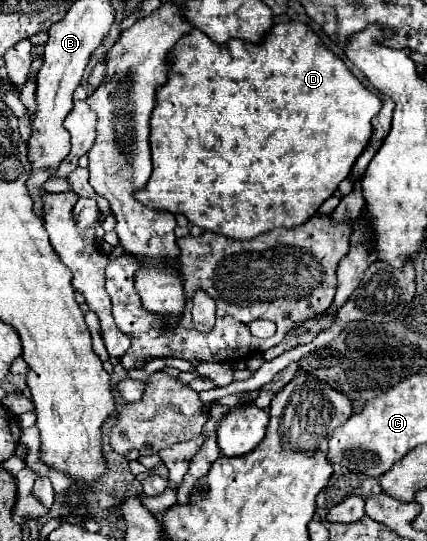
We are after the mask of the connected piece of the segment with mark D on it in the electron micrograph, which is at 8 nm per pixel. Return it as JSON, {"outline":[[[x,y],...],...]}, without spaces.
{"outline":[[[299,21],[277,23],[261,45],[253,45],[243,39],[231,39],[219,45],[211,41],[203,31],[193,29],[191,35],[175,43],[175,47],[169,51],[167,61],[171,65],[167,83],[157,93],[157,109],[151,117],[153,173],[147,185],[139,191],[139,195],[135,195],[135,199],[139,199],[149,209],[165,209],[171,213],[181,213],[189,219],[191,225],[197,225],[205,231],[215,231],[231,239],[253,239],[277,227],[293,229],[309,221],[319,211],[319,207],[333,195],[339,183],[345,177],[349,177],[357,157],[363,153],[363,149],[367,147],[371,139],[371,133],[373,133],[371,119],[381,109],[379,97],[371,93],[369,89],[365,89],[365,85],[359,79],[355,79],[355,75],[347,69],[347,65],[323,45],[323,41],[315,35],[315,31],[309,25],[299,23]]]}

